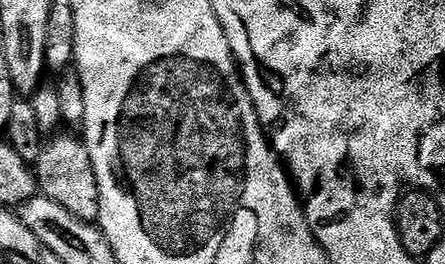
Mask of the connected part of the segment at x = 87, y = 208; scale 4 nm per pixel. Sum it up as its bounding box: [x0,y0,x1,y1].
[34,135,100,223]

